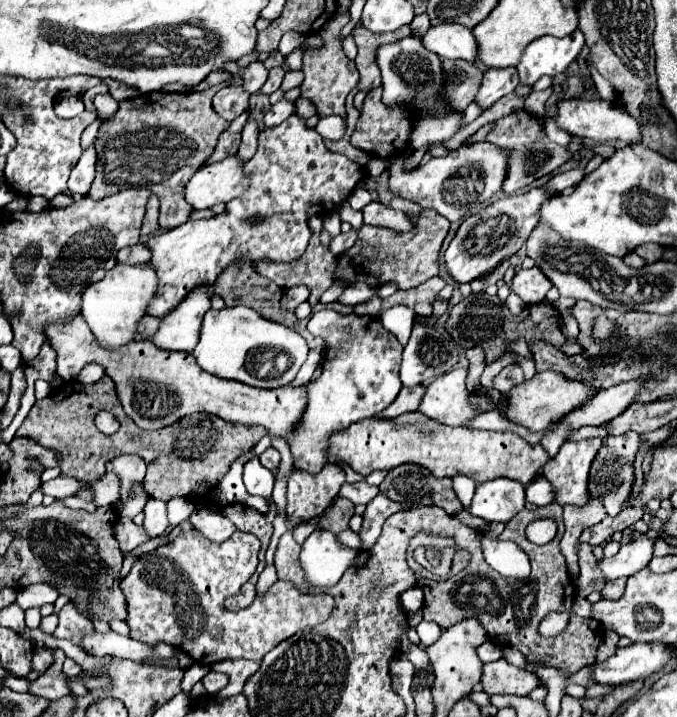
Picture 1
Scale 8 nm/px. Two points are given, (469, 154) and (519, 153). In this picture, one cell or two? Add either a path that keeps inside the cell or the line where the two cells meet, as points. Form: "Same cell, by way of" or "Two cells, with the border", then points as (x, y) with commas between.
Two cells, with the border (485, 140), (501, 147), (503, 150), (509, 151), (508, 174), (505, 176), (502, 190)

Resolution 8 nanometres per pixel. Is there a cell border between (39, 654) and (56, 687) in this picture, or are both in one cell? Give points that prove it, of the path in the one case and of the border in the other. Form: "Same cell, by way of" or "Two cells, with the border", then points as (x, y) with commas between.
Two cells, with the border (32, 675), (40, 676), (42, 673), (45, 673), (52, 666), (53, 662), (55, 662), (55, 656), (52, 655), (52, 652), (49, 650), (49, 647)

